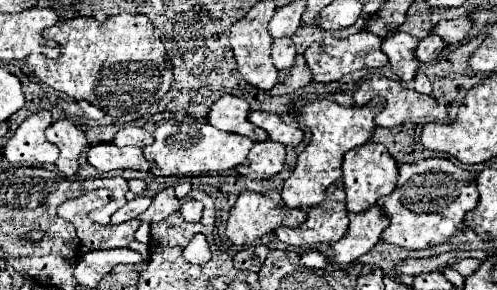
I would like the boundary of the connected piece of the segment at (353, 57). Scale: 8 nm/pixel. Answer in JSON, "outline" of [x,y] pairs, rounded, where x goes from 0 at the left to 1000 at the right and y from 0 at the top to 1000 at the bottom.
{"outline":[[[720,110],[700,131],[672,131],[672,124],[652,124],[640,145],[632,145],[616,179],[612,200],[628,241],[632,283],[672,283],[684,276],[688,262],[724,241],[724,234],[765,234],[781,228],[785,207],[781,193],[765,172],[769,131],[748,117],[748,110]]]}

